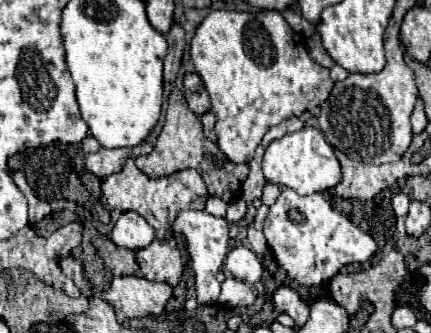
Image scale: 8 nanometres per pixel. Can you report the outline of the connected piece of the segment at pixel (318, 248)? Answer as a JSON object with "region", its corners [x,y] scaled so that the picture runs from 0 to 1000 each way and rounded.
{"region":[[[657,565],[643,607],[624,625],[610,691],[638,781],[698,859],[735,859],[773,835],[796,799],[856,781],[875,751],[870,721],[838,697],[810,655],[773,631],[740,577],[694,589],[675,565]]]}

